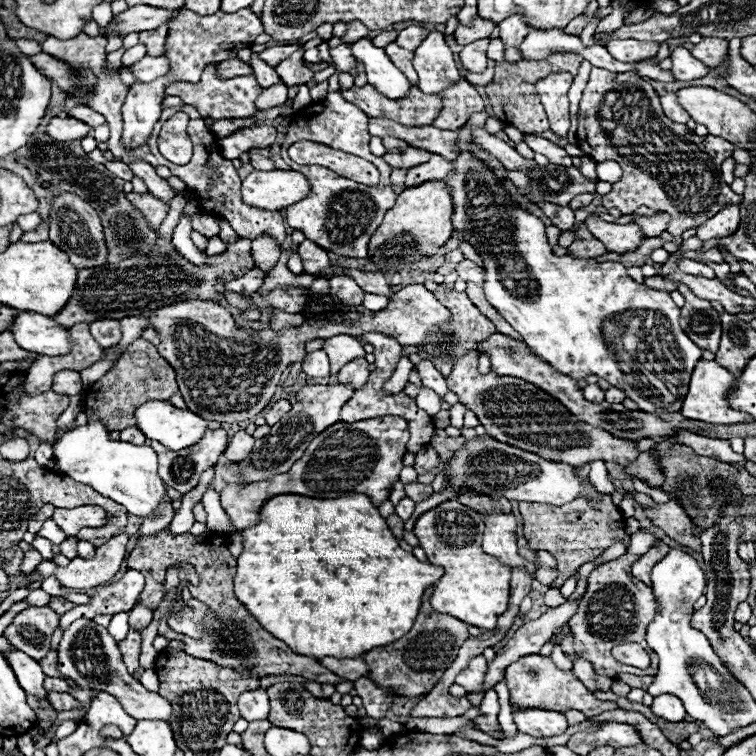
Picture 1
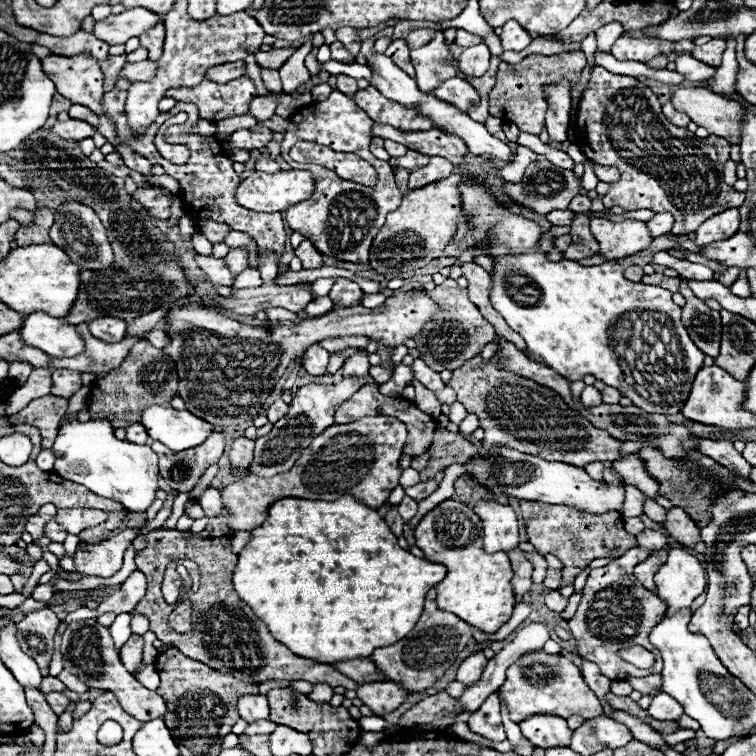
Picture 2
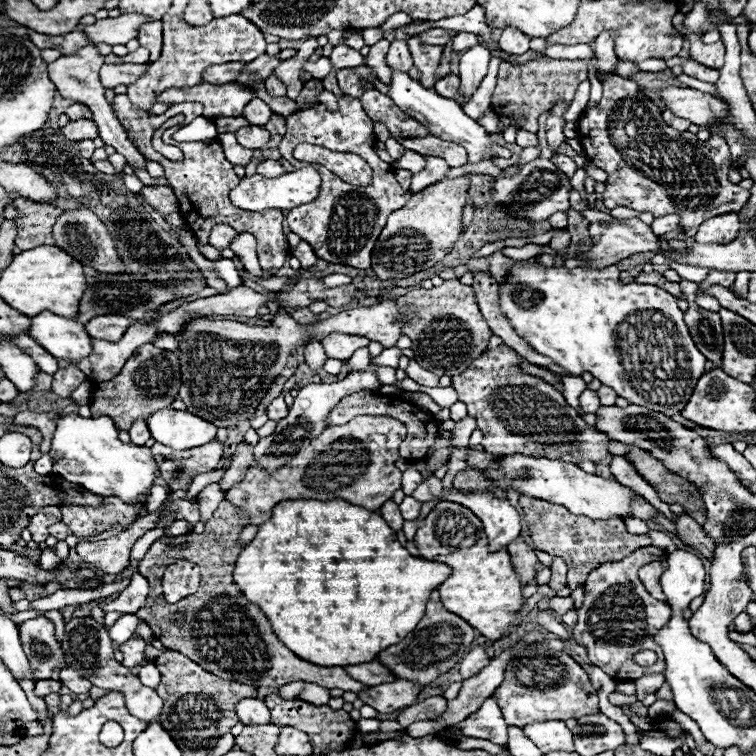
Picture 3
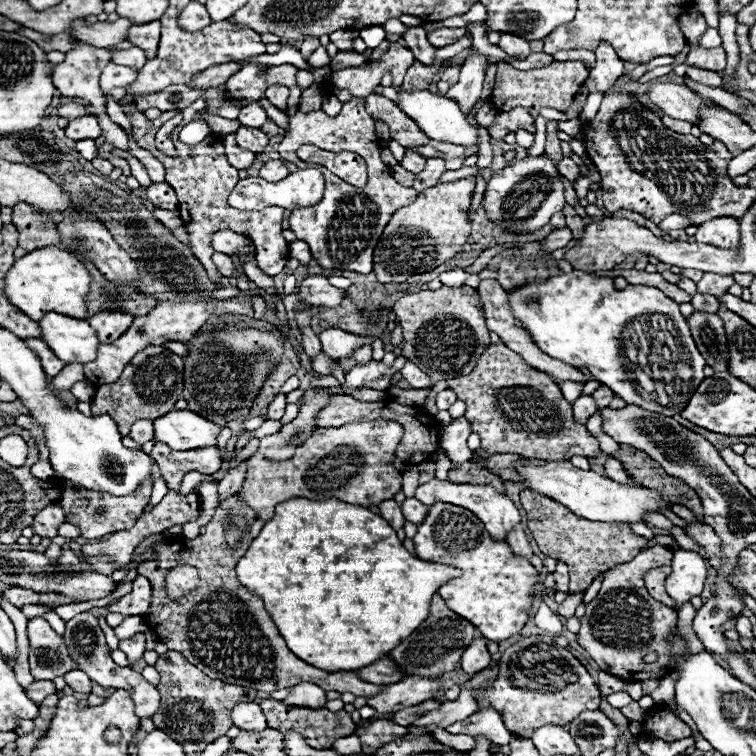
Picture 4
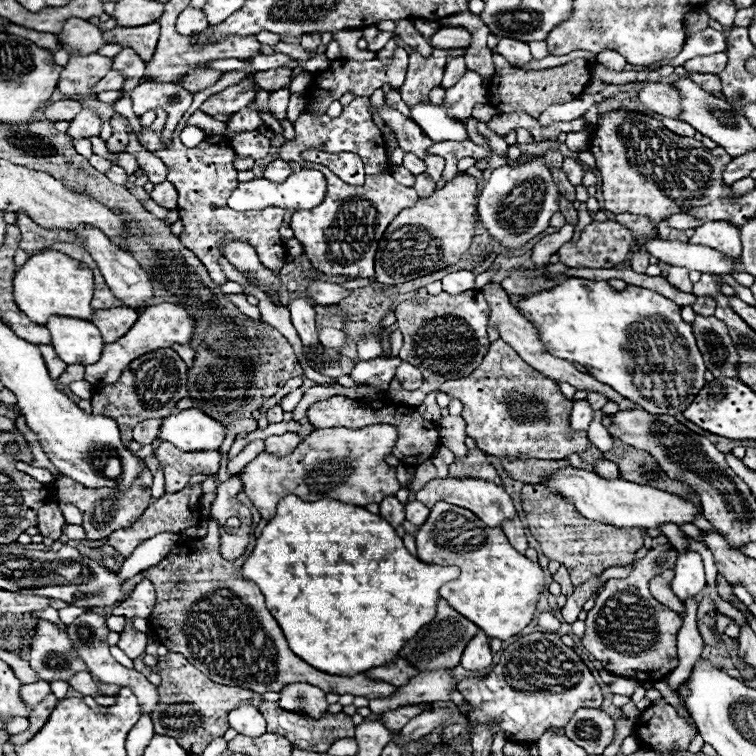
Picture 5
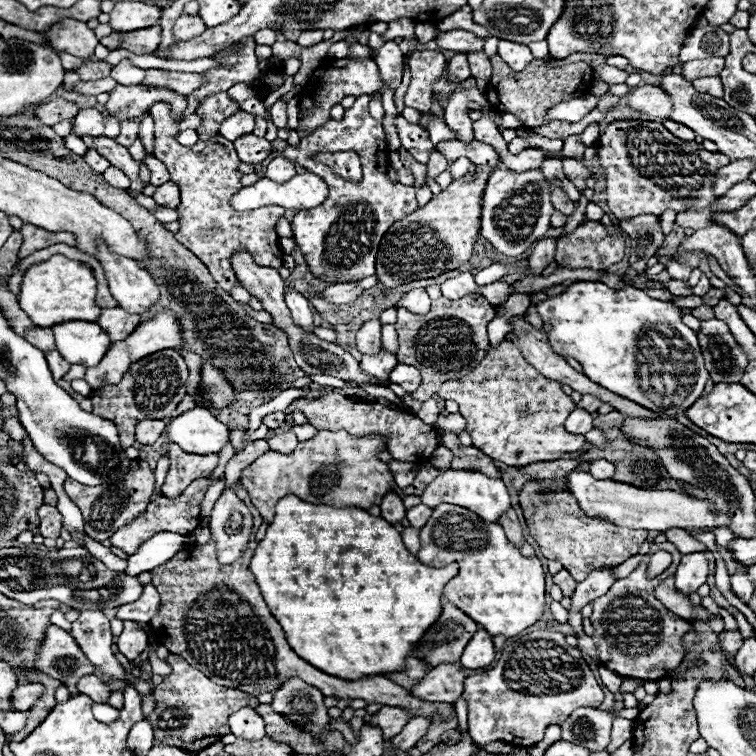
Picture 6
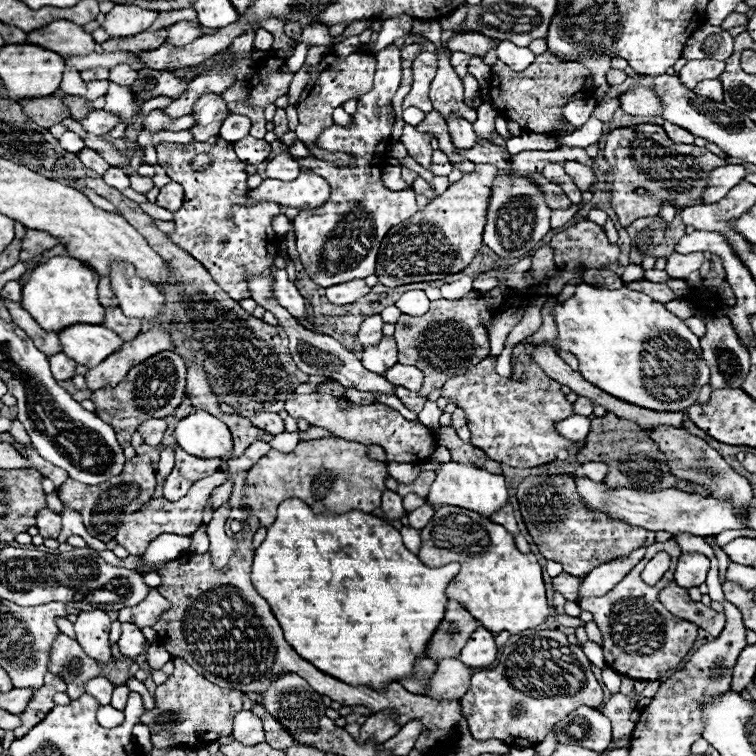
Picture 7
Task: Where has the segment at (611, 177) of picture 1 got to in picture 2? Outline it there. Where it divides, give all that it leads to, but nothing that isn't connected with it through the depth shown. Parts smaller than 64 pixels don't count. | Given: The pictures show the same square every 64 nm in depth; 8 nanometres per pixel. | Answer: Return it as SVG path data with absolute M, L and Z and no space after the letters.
M594 164L594 174L598 176L598 180L602 182L616 182L620 178L618 170L616 168L608 168L608 166L600 166L600 164Z

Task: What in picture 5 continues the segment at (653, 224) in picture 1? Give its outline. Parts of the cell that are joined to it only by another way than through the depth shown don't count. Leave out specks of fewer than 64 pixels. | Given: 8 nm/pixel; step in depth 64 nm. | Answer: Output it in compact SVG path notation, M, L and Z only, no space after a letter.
M672 214L672 216L670 216L670 220L668 220L668 226L676 228L676 230L698 228L700 224L704 224L704 222L700 222L700 220L698 220L696 216L692 216L692 214Z

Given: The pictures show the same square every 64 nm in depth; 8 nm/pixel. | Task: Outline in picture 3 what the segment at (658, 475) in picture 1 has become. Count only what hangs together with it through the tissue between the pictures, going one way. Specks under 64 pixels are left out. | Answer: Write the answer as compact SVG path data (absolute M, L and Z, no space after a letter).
M614 456L612 462L610 462L610 472L612 472L612 476L616 478L616 482L620 482L620 484L636 490L638 494L642 494L642 496L644 496L658 512L662 512L668 520L676 520L676 518L678 518L678 516L670 510L670 506L658 498L658 494L654 492L654 488L632 468L632 464L630 464L626 458Z

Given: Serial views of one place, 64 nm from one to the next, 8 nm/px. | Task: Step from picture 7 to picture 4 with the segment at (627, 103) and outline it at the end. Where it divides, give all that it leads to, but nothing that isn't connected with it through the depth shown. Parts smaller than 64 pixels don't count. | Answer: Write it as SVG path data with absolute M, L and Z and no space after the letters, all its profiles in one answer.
M652 84L648 88L648 102L654 108L660 108L666 116L676 120L694 122L698 108L702 104L702 96L688 90L684 84Z

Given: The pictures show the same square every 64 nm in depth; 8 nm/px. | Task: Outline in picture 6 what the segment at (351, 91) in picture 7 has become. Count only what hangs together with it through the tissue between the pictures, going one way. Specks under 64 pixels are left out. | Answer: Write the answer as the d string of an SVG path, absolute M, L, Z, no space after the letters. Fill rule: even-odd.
M324 58L322 64L312 72L310 82L304 86L300 92L300 121L298 124L298 134L304 136L310 130L322 126L324 122L330 120L330 110L332 106L340 104L346 96L362 96L362 94L372 94L378 91L383 85L378 72L378 66L374 60L356 60L356 58ZM355 152L328 154L328 158L322 158L322 162L346 180L357 182L362 179L360 157Z

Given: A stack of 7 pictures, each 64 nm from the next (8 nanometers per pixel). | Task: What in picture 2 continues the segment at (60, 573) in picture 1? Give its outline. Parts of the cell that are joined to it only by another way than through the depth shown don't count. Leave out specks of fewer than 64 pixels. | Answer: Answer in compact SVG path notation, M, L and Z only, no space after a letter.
M126 528L116 536L100 542L100 544L86 544L86 548L78 548L76 552L76 572L84 576L100 576L110 578L122 568L124 552L132 544L132 540L140 534L140 528Z

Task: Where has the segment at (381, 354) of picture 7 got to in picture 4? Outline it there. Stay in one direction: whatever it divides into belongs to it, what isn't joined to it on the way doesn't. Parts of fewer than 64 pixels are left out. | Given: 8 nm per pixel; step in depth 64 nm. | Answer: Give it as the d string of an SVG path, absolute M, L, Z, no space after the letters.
M398 356L392 366L372 360L368 364L356 364L350 372L346 372L346 384L342 388L374 388L374 390L388 390L390 376L394 376L400 366L404 366L406 358Z

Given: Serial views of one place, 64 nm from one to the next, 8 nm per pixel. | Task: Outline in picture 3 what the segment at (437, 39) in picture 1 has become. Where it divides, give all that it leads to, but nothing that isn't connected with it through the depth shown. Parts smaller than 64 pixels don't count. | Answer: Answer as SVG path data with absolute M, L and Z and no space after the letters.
M410 36L408 40L408 48L412 52L412 58L414 58L414 64L418 66L422 74L420 78L420 84L426 86L426 88L432 88L436 84L436 68L440 64L440 58L442 58L442 46L428 46L424 42L420 42L416 36Z

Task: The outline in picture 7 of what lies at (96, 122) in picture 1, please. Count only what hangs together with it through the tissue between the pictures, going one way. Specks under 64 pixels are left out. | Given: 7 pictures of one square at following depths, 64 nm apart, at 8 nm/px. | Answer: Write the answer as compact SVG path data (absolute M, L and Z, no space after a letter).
M56 96L22 100L20 106L28 118L32 118L38 126L44 126L44 128L50 128L50 126L62 122L64 118L68 118L68 114L62 108L62 100Z

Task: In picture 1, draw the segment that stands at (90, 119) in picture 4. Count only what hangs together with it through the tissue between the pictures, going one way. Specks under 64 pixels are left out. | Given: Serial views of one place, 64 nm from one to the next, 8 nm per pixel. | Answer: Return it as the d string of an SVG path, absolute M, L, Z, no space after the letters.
M52 118L50 124L46 126L46 132L60 140L60 142L72 142L72 140L82 140L84 136L90 134L90 126L76 120L76 118Z

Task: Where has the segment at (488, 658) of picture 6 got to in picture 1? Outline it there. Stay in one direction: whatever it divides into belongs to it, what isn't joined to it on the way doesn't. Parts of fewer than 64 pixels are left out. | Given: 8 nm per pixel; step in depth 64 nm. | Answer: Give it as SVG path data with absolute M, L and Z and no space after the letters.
M476 656L468 662L468 666L456 676L456 684L464 686L466 692L476 692L482 690L482 680L486 674L486 658Z

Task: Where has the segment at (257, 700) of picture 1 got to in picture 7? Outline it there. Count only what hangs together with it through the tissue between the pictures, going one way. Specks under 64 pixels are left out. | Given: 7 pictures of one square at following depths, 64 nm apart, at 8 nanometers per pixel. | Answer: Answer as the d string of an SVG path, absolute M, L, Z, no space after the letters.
M242 710L234 718L234 740L242 742L244 746L256 746L264 742L264 730L260 718L256 718L250 710Z

